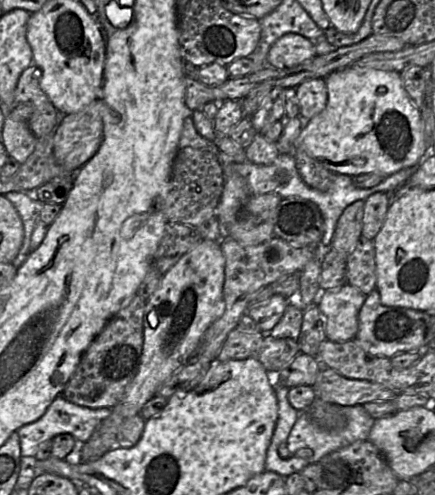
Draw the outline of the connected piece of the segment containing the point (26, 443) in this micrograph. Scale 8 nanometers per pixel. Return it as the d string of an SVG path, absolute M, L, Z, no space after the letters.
M58 395L41 418L17 430L20 438L21 456L35 457L38 447L42 442L53 439L59 434L71 434L79 444L84 444L89 440L101 422L110 414L111 408L91 409L74 404L62 395Z

